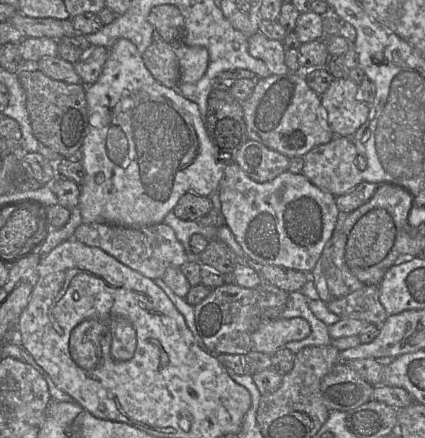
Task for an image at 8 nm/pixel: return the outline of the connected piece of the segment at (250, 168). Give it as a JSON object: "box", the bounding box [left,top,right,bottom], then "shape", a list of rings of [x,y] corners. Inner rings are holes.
{"box":[235,139,290,183],"shape":[[[248,139],[239,149],[235,162],[252,180],[264,183],[287,171],[290,158]]]}

